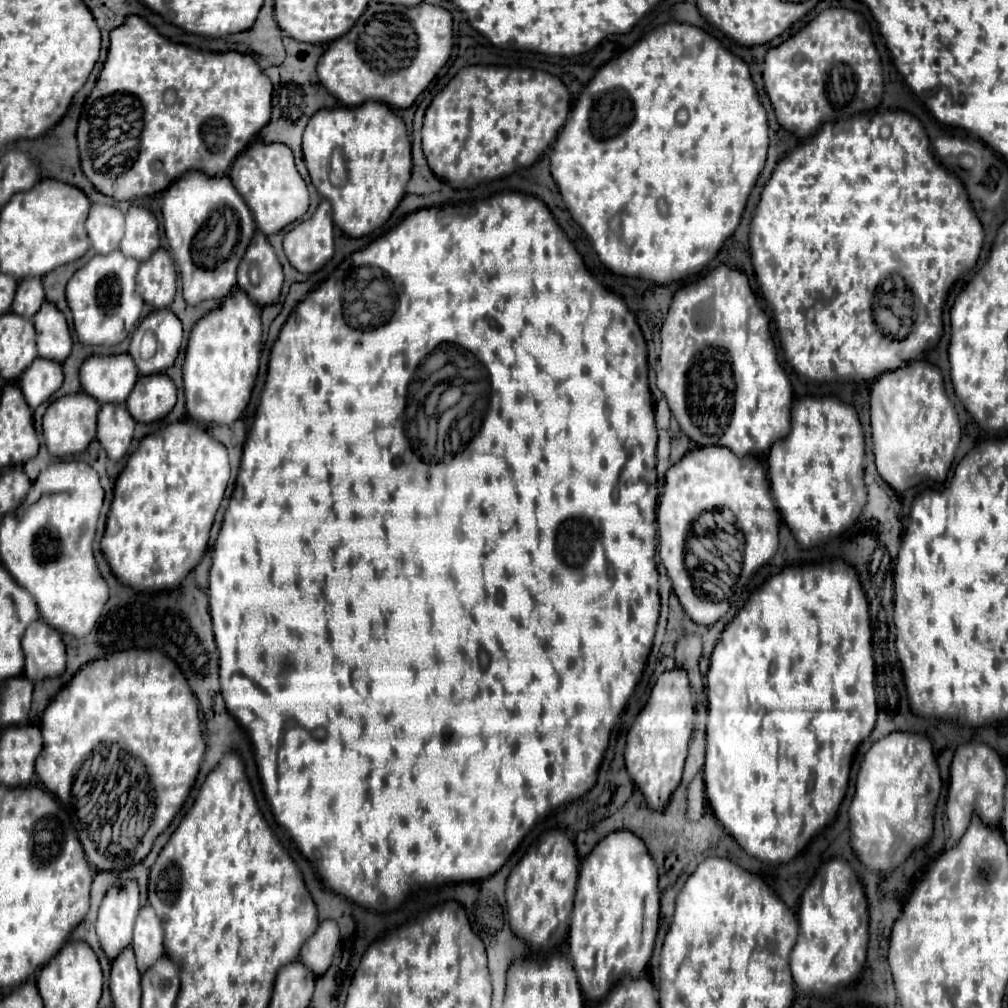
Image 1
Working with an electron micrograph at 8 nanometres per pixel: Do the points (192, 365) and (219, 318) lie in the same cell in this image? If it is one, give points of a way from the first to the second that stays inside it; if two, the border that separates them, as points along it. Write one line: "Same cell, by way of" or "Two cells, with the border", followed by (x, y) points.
Same cell, by way of (204, 341)

